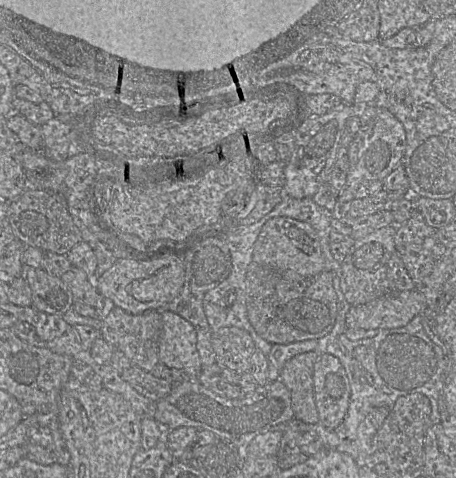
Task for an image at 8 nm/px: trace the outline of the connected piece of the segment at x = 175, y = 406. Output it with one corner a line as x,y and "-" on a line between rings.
186,379
155,403
153,418
169,429
194,427
208,430
239,448
245,447
256,435
276,425
286,425
294,419
291,396
287,387
279,380
258,386
254,392
237,399
226,399
213,393
200,382

